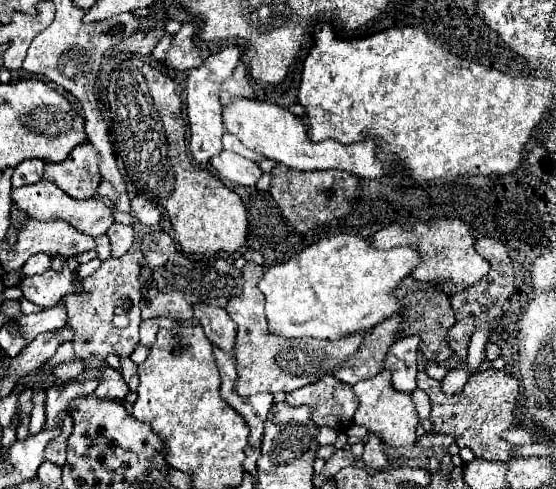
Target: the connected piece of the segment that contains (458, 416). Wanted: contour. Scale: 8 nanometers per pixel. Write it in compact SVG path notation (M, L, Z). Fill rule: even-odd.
M486 369L474 373L464 389L454 395L446 395L440 387L440 381L428 377L426 373L418 373L418 387L430 397L430 421L434 433L454 435L454 443L458 447L470 447L476 457L492 459L492 461L510 461L512 445L500 439L500 433L514 425L514 409L518 399L518 381L516 377L498 371Z

